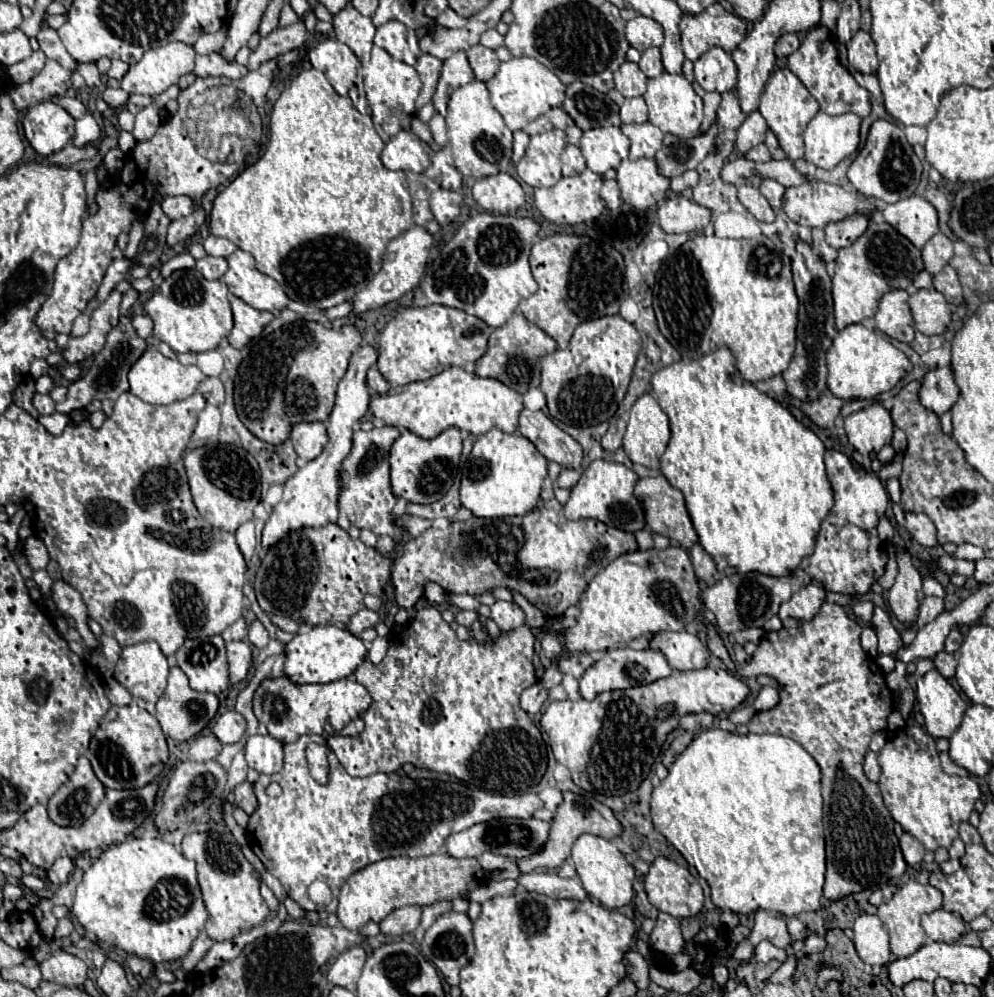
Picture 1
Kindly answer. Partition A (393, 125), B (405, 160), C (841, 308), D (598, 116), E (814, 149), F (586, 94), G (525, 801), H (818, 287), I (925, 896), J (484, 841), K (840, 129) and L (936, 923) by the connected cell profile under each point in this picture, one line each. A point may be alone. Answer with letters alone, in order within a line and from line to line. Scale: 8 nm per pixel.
A
B
C
D F
E K
G
H
I
J
L

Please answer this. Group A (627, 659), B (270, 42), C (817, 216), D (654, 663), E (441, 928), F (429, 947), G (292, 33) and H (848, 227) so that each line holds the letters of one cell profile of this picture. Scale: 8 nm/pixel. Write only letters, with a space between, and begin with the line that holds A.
A D
B G
C
E F
H

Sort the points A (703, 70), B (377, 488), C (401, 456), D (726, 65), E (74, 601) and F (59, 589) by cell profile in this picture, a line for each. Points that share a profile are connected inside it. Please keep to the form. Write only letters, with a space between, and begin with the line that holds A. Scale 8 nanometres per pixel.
A D
B
C
E F

